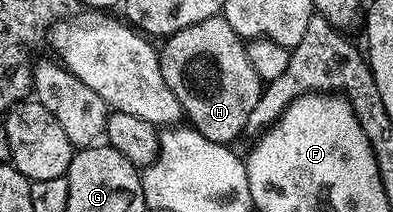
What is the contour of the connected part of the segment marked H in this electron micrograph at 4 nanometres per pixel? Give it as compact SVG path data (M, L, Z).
M215 16L169 35L163 42L166 43L160 46L158 55L160 72L164 76L164 84L168 84L168 88L182 106L185 121L208 140L223 144L233 143L233 138L240 137L242 129L249 124L264 89L262 78L256 76L252 63L248 60L244 39L234 31L232 24L228 24L225 16Z

